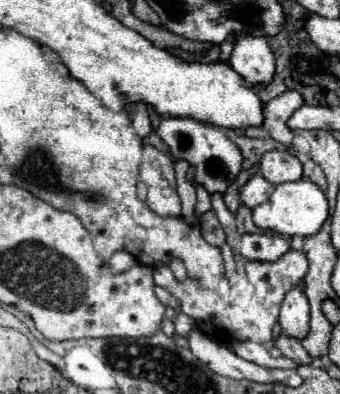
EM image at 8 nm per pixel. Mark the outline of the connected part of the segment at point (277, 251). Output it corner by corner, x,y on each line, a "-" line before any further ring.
245,234
241,238
241,254
253,262
277,262
291,244
283,236

